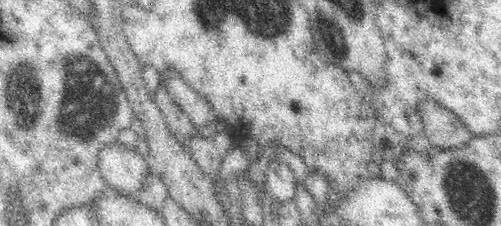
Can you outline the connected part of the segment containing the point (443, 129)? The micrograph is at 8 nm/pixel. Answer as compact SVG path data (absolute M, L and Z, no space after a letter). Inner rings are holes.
M425 99L417 107L423 123L423 134L432 148L452 149L471 142L472 135L463 123L447 109L431 99Z

